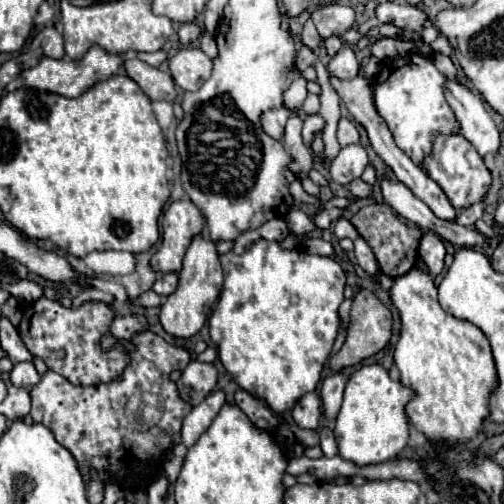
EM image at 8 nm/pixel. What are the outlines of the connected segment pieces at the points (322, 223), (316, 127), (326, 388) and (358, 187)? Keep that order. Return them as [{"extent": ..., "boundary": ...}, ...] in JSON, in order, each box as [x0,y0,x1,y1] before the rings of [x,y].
[{"extent":[314,208,342,230],"boundary":[[[326,208],[324,212],[320,212],[316,218],[314,218],[314,222],[316,222],[316,226],[320,228],[320,230],[324,230],[324,228],[328,228],[328,224],[332,222],[332,218],[340,218],[342,216],[342,208]]]},{"extent":[302,114,324,138],"boundary":[[[314,114],[314,116],[306,116],[304,120],[304,128],[302,128],[302,138],[312,138],[314,132],[320,132],[324,128],[324,120]]]},{"extent":[322,372,346,420],"boundary":[[[338,372],[338,374],[332,374],[328,376],[324,382],[322,382],[322,406],[324,406],[324,414],[326,418],[334,420],[338,410],[340,410],[340,404],[342,404],[342,394],[344,394],[344,386],[346,386],[346,378]]]},{"extent":[348,178,372,200],"boundary":[[[360,178],[358,180],[352,180],[348,188],[352,192],[352,198],[356,198],[356,200],[364,200],[364,198],[368,198],[372,194],[372,186],[368,182],[360,180]]]}]

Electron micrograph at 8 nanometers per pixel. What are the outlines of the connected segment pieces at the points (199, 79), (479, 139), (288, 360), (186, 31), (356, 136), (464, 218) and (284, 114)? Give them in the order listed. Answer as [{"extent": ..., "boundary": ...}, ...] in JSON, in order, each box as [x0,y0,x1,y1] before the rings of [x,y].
[{"extent":[168,48,212,90],"boundary":[[[180,48],[168,62],[170,74],[182,90],[198,90],[212,72],[212,60],[200,48]]]},{"extent":[444,80,502,156],"boundary":[[[446,80],[444,90],[446,100],[460,122],[460,134],[478,150],[480,156],[498,154],[502,144],[500,130],[492,116],[486,112],[480,96],[452,80]]]},{"extent":[210,240,346,414],"boundary":[[[258,240],[256,244],[252,244],[252,248],[248,248],[244,254],[236,256],[234,252],[228,252],[224,256],[220,256],[220,264],[224,270],[224,286],[218,298],[218,304],[212,310],[210,316],[210,336],[216,342],[218,348],[218,356],[222,360],[222,364],[226,366],[226,370],[232,374],[232,378],[236,380],[236,384],[244,390],[248,390],[250,394],[258,396],[260,400],[264,400],[274,412],[284,414],[288,412],[306,392],[312,392],[320,380],[320,372],[324,368],[324,362],[332,350],[332,344],[338,336],[338,328],[340,328],[340,318],[338,318],[338,306],[344,302],[344,284],[346,284],[346,274],[342,270],[342,266],[330,258],[330,256],[316,256],[316,254],[308,254],[304,250],[282,250],[278,242],[268,242],[268,240]]]},{"extent":[178,22,202,46],"boundary":[[[186,22],[186,24],[182,24],[180,30],[178,30],[180,42],[182,42],[184,46],[188,46],[188,44],[194,42],[194,40],[198,40],[200,34],[202,34],[202,30],[200,30],[200,26],[198,26],[196,22]]]},{"extent":[338,118,360,148],"boundary":[[[340,118],[338,122],[338,142],[340,148],[348,146],[348,144],[360,144],[360,132],[356,130],[356,124],[350,118]]]},{"extent":[456,204,484,226],"boundary":[[[474,204],[470,208],[464,208],[460,210],[460,214],[456,216],[456,224],[462,224],[462,226],[474,226],[474,222],[478,218],[482,218],[482,212],[484,212],[484,206],[482,204]]]},{"extent":[262,110,290,140],"boundary":[[[270,110],[262,114],[262,126],[264,132],[274,138],[274,140],[282,140],[284,138],[284,126],[288,120],[290,110]]]}]

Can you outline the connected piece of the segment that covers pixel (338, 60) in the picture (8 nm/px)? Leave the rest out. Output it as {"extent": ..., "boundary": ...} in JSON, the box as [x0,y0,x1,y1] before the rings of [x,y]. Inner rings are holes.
{"extent":[328,44,360,80],"boundary":[[[344,44],[344,48],[330,60],[328,64],[328,70],[342,78],[342,80],[348,80],[348,78],[354,78],[358,76],[358,70],[360,70],[360,62],[356,58],[356,52],[350,44]]]}

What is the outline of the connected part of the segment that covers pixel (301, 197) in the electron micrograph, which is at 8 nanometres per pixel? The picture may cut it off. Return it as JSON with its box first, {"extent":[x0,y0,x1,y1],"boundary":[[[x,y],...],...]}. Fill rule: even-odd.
{"extent":[289,179,318,204],"boundary":[[[299,179],[294,180],[290,184],[289,190],[296,201],[305,202],[307,204],[314,204],[318,201],[316,197],[313,197],[304,191]]]}

